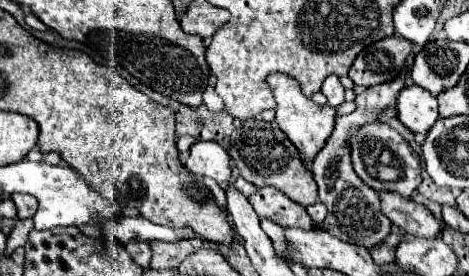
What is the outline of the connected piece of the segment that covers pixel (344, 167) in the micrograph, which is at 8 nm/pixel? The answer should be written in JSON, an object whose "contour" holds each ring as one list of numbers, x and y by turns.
{"contour":[[402,72,392,82,372,86,364,94,356,96,356,102,358,102,356,112,336,118,336,126,334,126,334,132,332,132,330,140,326,142,326,146,320,150,320,154,312,162,312,172,314,172,314,180,318,184,320,202,324,202,326,208,328,208,328,216,322,222,322,228,326,232,334,234,336,238,342,238,344,242,350,242,350,244,356,244,356,246,372,248,376,244,382,244,384,238,390,234,392,222,380,212,380,196,378,196,378,192,370,190,358,178,358,174,354,174,354,168,350,164,350,150,346,146,346,138,348,138,348,134,358,132,358,128,362,124,374,122,378,118,378,114,386,106,392,106,396,102,400,90,404,88,404,76,406,76,406,72]]}

